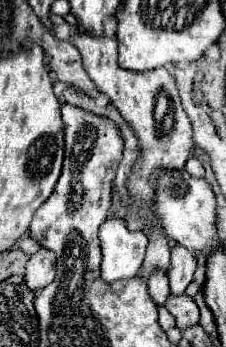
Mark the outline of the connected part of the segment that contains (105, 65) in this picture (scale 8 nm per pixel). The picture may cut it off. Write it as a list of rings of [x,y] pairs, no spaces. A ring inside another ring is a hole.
[[[78,29],[70,37],[72,45],[80,51],[84,69],[90,75],[90,79],[96,83],[96,87],[108,95],[110,103],[116,105],[122,113],[122,117],[134,127],[138,139],[140,139],[140,149],[142,149],[142,159],[136,165],[134,175],[128,179],[128,189],[132,193],[132,205],[126,215],[126,223],[130,229],[144,229],[144,223],[138,219],[138,207],[148,201],[152,203],[154,193],[152,187],[148,185],[148,177],[154,169],[176,169],[184,167],[190,147],[192,147],[192,127],[190,121],[180,105],[178,89],[174,83],[174,77],[164,69],[152,69],[152,71],[126,71],[118,65],[118,41],[116,37],[106,37],[106,35],[90,35],[82,29]],[[160,93],[166,95],[166,99],[156,99]]]

